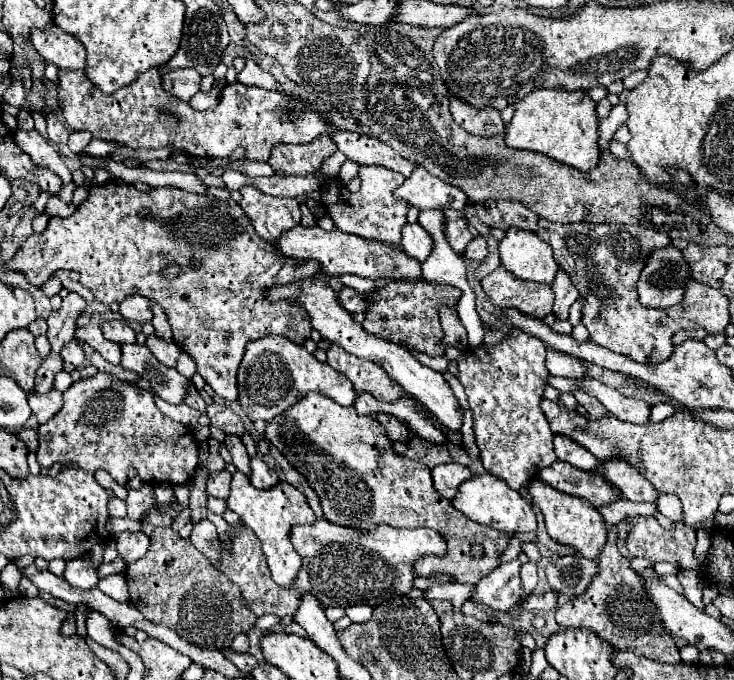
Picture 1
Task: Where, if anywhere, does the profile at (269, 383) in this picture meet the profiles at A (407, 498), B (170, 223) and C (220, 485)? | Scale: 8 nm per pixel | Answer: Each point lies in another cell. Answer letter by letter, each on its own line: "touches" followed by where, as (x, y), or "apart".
A: touches (306, 395)
B: touches (256, 339)
C: apart

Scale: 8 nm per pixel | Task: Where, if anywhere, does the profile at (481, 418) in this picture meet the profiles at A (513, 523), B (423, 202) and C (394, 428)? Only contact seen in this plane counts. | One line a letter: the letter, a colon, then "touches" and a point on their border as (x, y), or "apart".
A: touches (503, 481)
B: apart
C: apart

